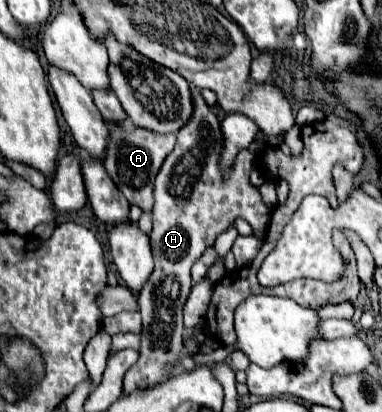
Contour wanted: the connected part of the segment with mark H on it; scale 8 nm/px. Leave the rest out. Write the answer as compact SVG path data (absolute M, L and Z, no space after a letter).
M190 86L190 90L194 92L194 118L176 134L176 146L166 156L154 184L156 202L152 210L154 228L150 234L150 244L156 266L150 282L138 296L142 314L140 358L124 376L124 394L164 382L172 366L178 362L184 348L182 338L186 332L182 324L182 310L192 288L190 268L202 256L202 252L212 246L216 236L228 230L238 216L250 222L254 230L252 236L258 240L264 240L270 222L270 208L262 202L258 188L250 184L250 172L256 166L256 154L242 150L234 170L230 170L230 178L222 180L218 170L218 150L222 146L218 116L206 106L196 86Z

